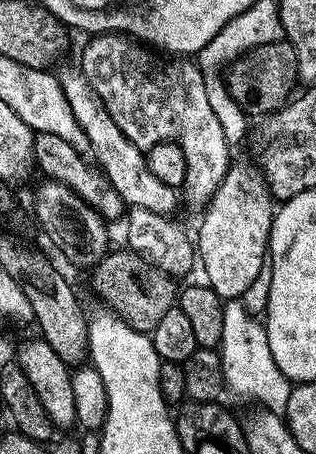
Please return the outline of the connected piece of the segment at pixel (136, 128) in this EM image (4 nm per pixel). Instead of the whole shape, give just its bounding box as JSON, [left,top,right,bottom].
[80,34,232,208]

